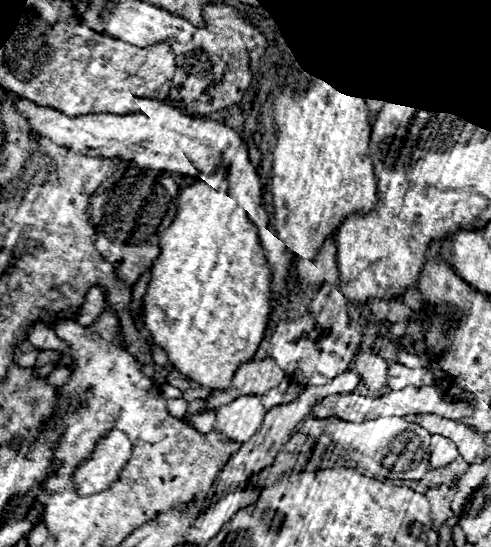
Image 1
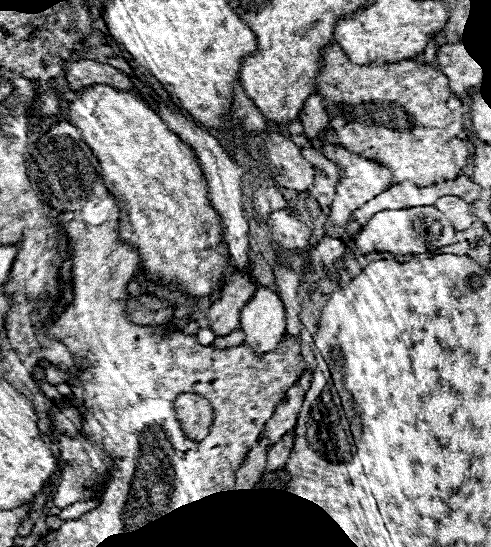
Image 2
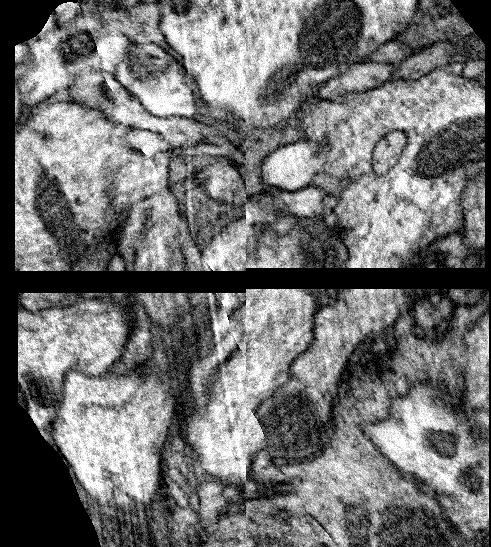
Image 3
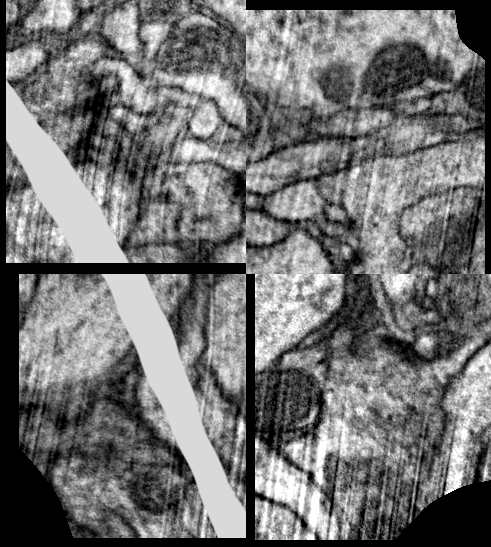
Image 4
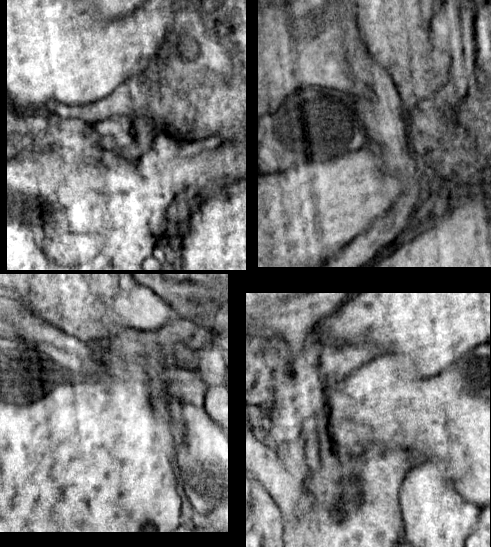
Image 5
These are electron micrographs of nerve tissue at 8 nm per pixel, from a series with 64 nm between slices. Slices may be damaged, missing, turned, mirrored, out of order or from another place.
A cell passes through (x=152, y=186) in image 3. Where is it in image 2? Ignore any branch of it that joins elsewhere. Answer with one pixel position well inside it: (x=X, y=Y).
(x=365, y=177)

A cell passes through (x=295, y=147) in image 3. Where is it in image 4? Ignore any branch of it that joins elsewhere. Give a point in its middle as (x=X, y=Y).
(x=296, y=202)

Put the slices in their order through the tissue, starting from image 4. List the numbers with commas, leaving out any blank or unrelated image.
4, 1, 5, 2, 3

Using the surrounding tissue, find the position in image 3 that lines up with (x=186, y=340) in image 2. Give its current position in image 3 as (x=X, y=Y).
(x=339, y=213)

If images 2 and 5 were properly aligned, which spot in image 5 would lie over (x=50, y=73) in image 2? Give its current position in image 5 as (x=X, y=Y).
(x=419, y=136)

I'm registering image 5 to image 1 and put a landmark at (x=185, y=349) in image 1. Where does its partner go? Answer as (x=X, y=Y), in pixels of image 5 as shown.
(x=201, y=242)

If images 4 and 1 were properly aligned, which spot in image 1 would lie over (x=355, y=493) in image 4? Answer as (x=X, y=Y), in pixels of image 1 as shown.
(x=16, y=163)

